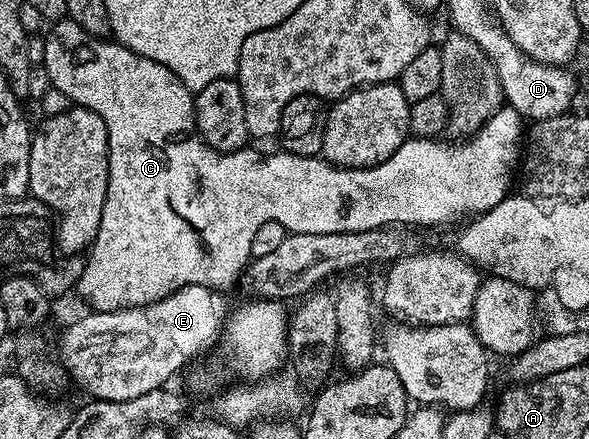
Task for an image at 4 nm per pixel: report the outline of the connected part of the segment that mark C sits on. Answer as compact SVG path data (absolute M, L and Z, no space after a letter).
M62 19L52 26L44 34L45 51L43 64L49 76L50 86L63 95L74 106L90 109L99 114L109 132L109 178L107 179L107 199L103 203L103 219L99 219L99 231L95 235L93 244L85 257L83 275L79 279L76 292L86 301L88 308L96 312L119 311L120 309L134 309L137 305L150 305L167 295L171 295L176 289L182 289L188 285L206 285L214 291L228 290L228 285L238 284L239 278L248 267L253 252L251 243L255 239L255 231L263 227L263 223L275 221L280 225L292 226L293 216L297 213L297 204L300 203L300 193L313 193L313 209L319 216L329 217L337 227L360 227L361 229L383 229L386 227L406 227L405 225L445 225L448 221L457 221L460 217L468 218L470 215L480 215L491 211L500 201L510 196L509 189L515 185L515 174L519 169L519 162L523 157L523 142L527 136L527 121L519 115L519 111L502 107L487 119L478 133L472 134L468 139L454 140L454 145L448 145L445 139L431 137L414 137L406 139L397 150L383 163L368 165L362 169L340 169L326 161L324 156L304 157L303 155L291 155L284 151L277 153L256 153L253 147L243 148L234 153L221 153L218 149L212 149L207 142L202 141L197 132L197 116L193 110L194 94L177 78L170 69L131 51L126 45L113 39L102 39L83 31L79 23Z

